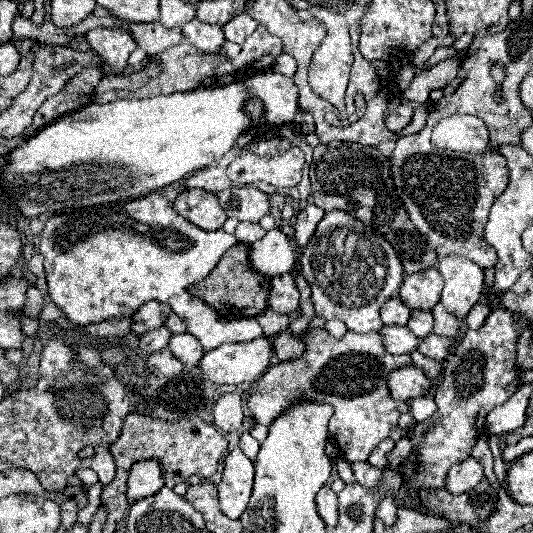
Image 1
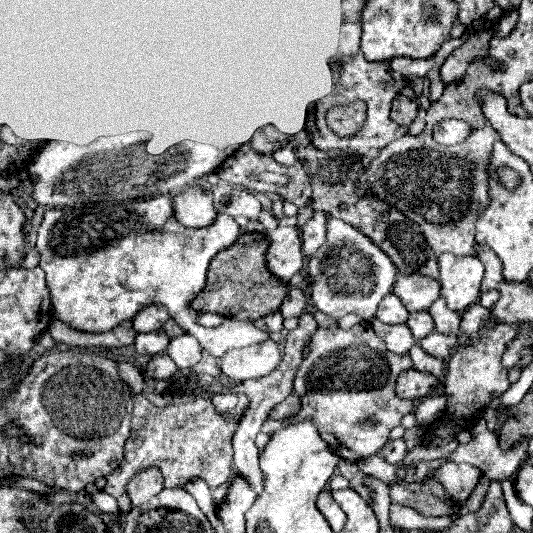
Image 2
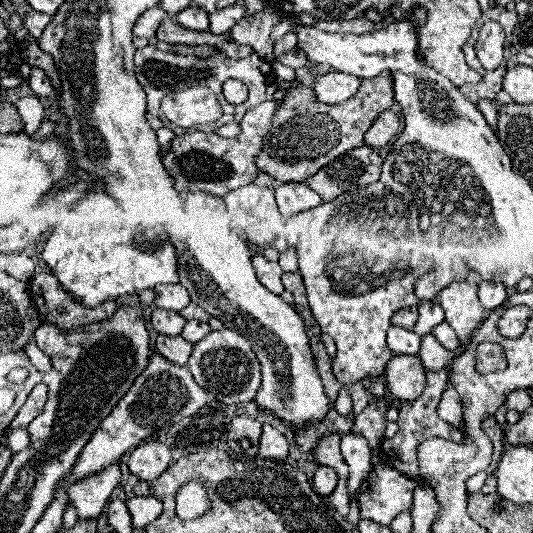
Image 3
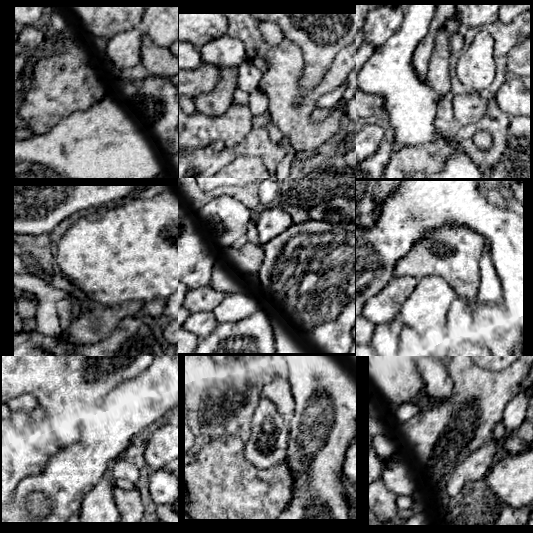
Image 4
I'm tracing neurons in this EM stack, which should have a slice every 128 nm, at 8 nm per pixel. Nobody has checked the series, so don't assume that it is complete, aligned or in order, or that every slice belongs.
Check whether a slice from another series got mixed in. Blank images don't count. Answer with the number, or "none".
none

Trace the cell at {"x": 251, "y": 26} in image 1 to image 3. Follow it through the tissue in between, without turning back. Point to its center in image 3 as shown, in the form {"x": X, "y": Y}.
{"x": 222, "y": 23}

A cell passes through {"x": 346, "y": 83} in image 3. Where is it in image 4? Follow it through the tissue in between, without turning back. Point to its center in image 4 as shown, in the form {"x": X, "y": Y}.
{"x": 367, "y": 106}

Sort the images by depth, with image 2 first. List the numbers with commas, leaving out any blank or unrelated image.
2, 1, 4, 3

